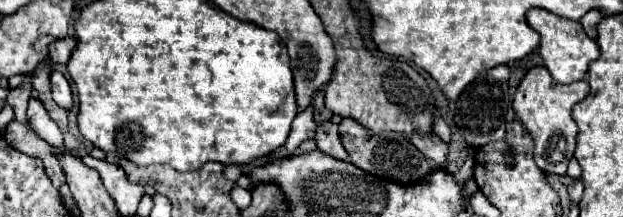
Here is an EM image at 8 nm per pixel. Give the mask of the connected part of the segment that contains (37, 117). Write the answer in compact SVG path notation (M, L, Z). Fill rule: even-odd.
M30 98L28 122L30 122L30 126L36 130L36 134L52 146L54 152L66 150L60 126L56 126L56 122L52 122L52 118L48 116L48 112L44 110L44 106L42 106L42 102L40 102L38 98Z

